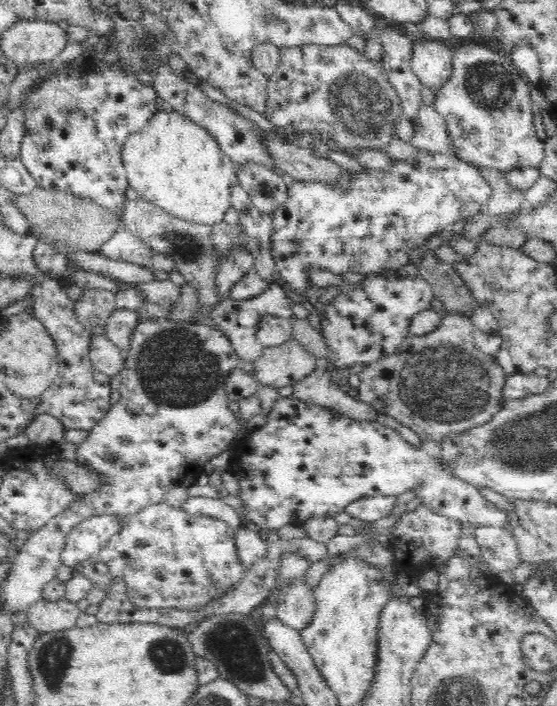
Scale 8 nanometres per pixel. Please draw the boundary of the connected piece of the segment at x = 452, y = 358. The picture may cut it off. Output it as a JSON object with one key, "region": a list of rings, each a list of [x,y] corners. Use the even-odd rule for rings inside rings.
{"region":[[[445,312],[442,322],[425,335],[410,335],[390,356],[363,367],[359,373],[359,398],[372,405],[378,413],[392,416],[397,422],[414,429],[422,440],[440,442],[446,433],[459,433],[468,427],[485,423],[501,406],[501,388],[506,382],[503,368],[494,357],[484,355],[475,347],[470,316]]]}

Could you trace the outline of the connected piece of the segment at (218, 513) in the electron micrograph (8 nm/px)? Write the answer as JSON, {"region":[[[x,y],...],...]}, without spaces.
{"region":[[[190,495],[182,507],[190,513],[212,515],[226,521],[234,530],[242,526],[243,519],[236,510],[224,500],[209,495]]]}

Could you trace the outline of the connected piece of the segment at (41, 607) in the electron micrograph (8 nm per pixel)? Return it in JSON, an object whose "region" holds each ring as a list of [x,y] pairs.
{"region":[[[60,598],[60,600],[56,601],[41,599],[27,611],[27,619],[30,626],[40,633],[45,633],[74,627],[80,614],[81,611],[77,604],[70,602],[66,598]]]}

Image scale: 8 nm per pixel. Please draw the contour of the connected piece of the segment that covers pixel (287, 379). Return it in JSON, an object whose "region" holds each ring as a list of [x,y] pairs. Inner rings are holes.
{"region":[[[296,339],[280,346],[265,347],[254,364],[253,378],[258,386],[282,388],[302,381],[316,368],[316,358]]]}

